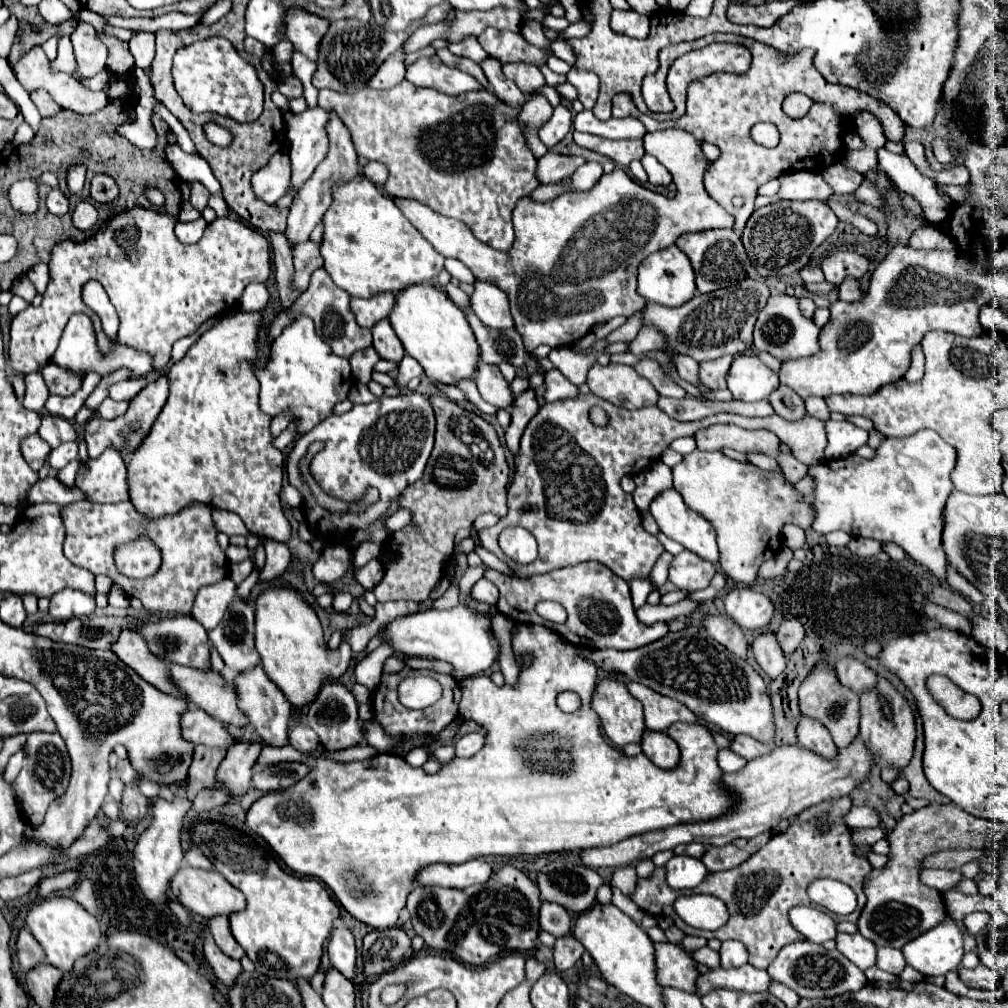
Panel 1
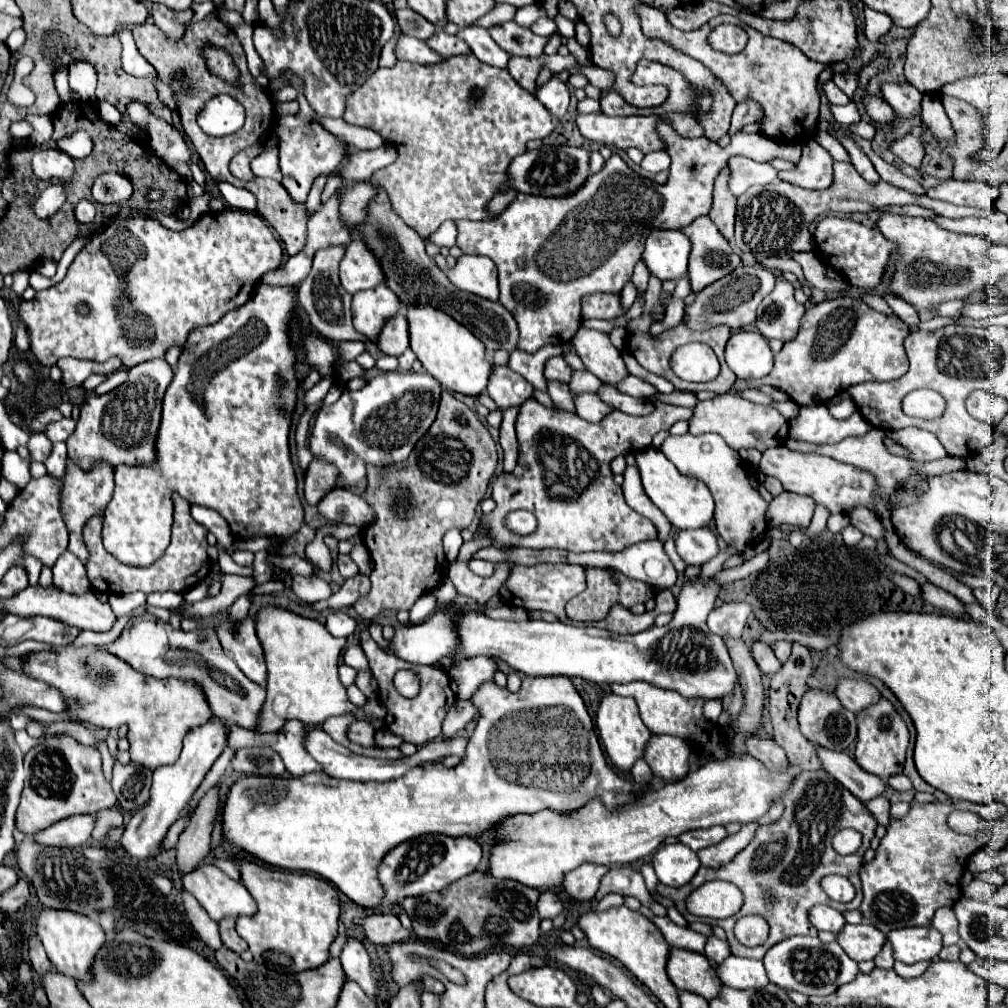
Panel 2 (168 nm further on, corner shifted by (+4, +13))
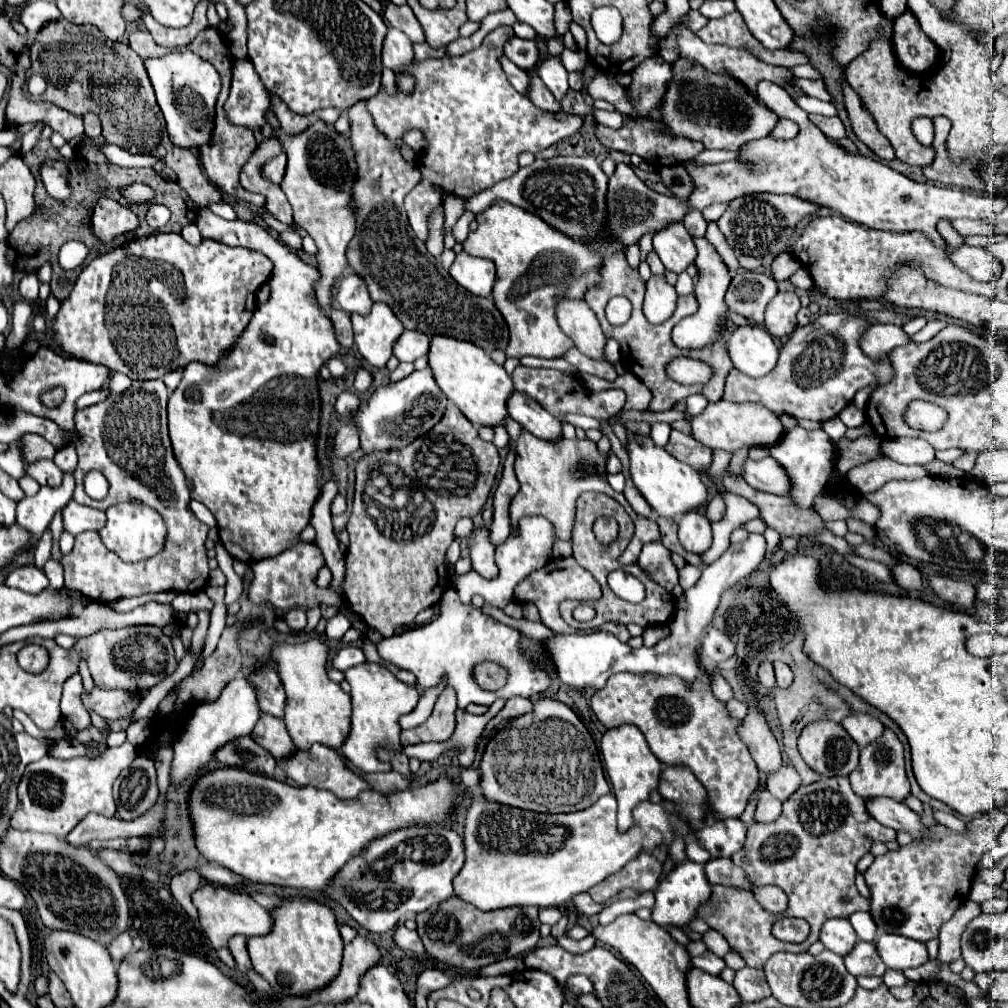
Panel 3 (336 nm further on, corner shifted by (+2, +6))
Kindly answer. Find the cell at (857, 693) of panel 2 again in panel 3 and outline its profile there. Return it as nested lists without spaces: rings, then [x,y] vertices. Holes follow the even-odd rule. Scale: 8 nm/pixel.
[[[854,712],[854,714],[846,716],[846,720],[842,720],[842,726],[846,728],[846,732],[852,736],[852,740],[860,748],[874,742],[884,730],[882,722],[868,712]]]

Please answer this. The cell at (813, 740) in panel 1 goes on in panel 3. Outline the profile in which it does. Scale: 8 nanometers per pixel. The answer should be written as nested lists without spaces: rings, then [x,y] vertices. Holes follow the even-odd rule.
[[[878,798],[878,800],[866,800],[864,804],[870,816],[874,816],[880,824],[890,826],[894,830],[904,830],[914,838],[922,836],[924,826],[920,822],[920,816],[914,810],[910,810],[904,802]]]

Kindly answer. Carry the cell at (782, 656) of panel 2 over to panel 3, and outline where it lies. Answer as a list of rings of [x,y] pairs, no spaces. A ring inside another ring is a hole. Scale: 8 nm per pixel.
[[[774,662],[774,670],[776,670],[776,684],[780,688],[786,688],[792,684],[792,670],[788,664],[782,662]]]

